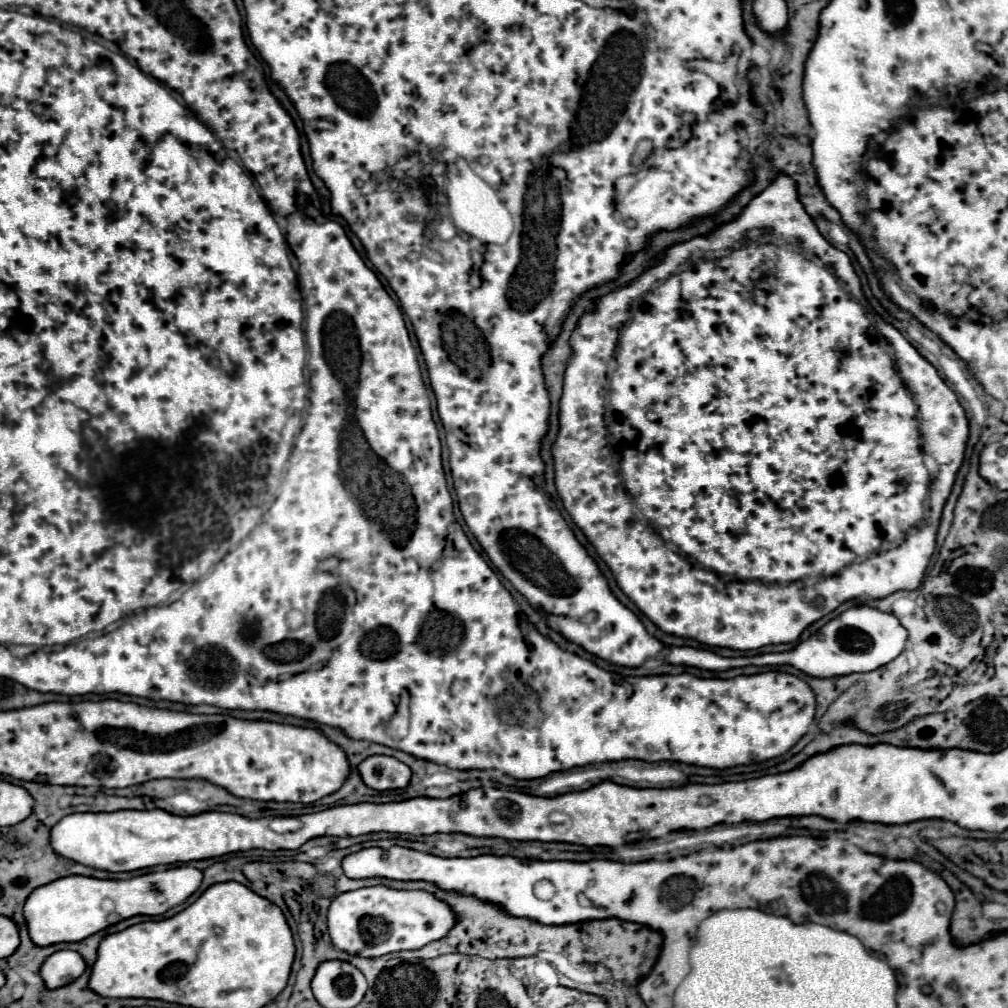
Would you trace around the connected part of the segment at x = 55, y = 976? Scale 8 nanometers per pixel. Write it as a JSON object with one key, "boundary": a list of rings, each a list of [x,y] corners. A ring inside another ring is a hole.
{"boundary":[[[59,950],[51,954],[41,966],[41,978],[47,988],[59,988],[71,984],[85,972],[85,960],[75,950]]]}

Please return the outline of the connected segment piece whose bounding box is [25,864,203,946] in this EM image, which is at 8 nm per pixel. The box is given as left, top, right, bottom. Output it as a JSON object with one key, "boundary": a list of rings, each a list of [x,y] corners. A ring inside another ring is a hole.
{"boundary":[[[175,866],[163,872],[151,872],[129,880],[99,880],[89,876],[65,876],[47,886],[39,886],[25,902],[25,918],[29,936],[37,946],[59,942],[79,942],[91,934],[105,930],[125,918],[145,914],[159,916],[169,908],[183,904],[203,880],[203,872],[193,866]]]}

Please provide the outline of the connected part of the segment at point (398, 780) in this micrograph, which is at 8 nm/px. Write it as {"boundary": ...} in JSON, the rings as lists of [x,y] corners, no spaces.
{"boundary":[[[369,756],[359,764],[359,774],[375,790],[403,788],[411,780],[411,768],[391,756]]]}

